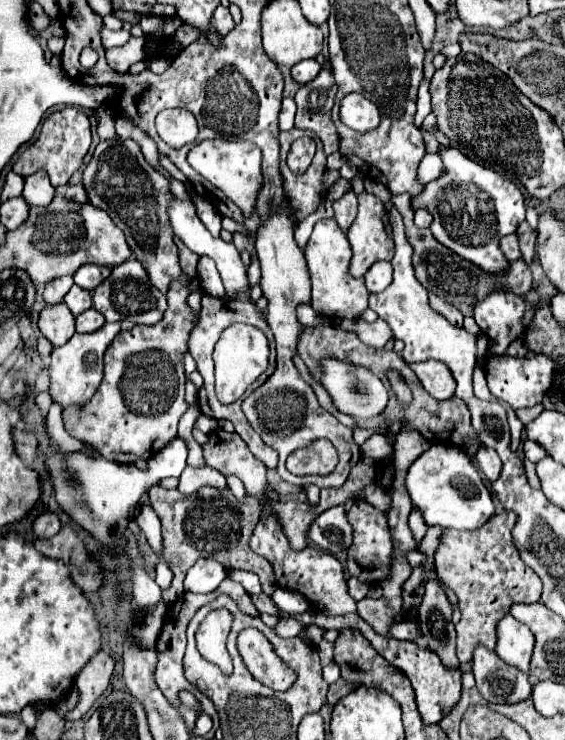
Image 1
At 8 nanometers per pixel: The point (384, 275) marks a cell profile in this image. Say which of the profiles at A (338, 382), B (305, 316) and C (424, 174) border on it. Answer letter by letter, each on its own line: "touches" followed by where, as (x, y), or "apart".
A: apart
B: apart
C: apart

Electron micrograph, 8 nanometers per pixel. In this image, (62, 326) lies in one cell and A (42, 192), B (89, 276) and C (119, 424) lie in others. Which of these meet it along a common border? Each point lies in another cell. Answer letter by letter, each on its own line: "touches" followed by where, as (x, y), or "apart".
A: apart
B: apart
C: apart

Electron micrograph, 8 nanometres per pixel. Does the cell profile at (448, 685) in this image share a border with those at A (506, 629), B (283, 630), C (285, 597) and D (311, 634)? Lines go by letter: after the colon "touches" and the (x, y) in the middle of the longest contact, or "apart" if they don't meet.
A: apart
B: touches (298, 620)
C: touches (300, 613)
D: touches (316, 625)

